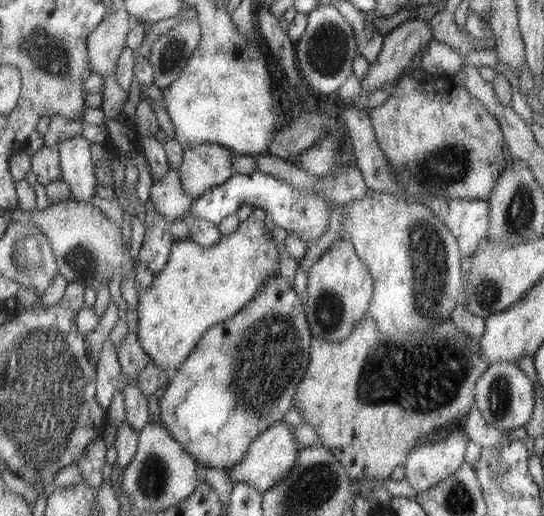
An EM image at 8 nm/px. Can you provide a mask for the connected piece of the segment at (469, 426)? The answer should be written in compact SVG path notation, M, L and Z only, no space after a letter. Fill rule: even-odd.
M476 404L471 408L471 412L468 413L468 418L461 425L465 427L470 440L479 444L481 448L506 445L512 441L507 439L503 430L496 428L486 421L482 416L482 411L476 407Z

